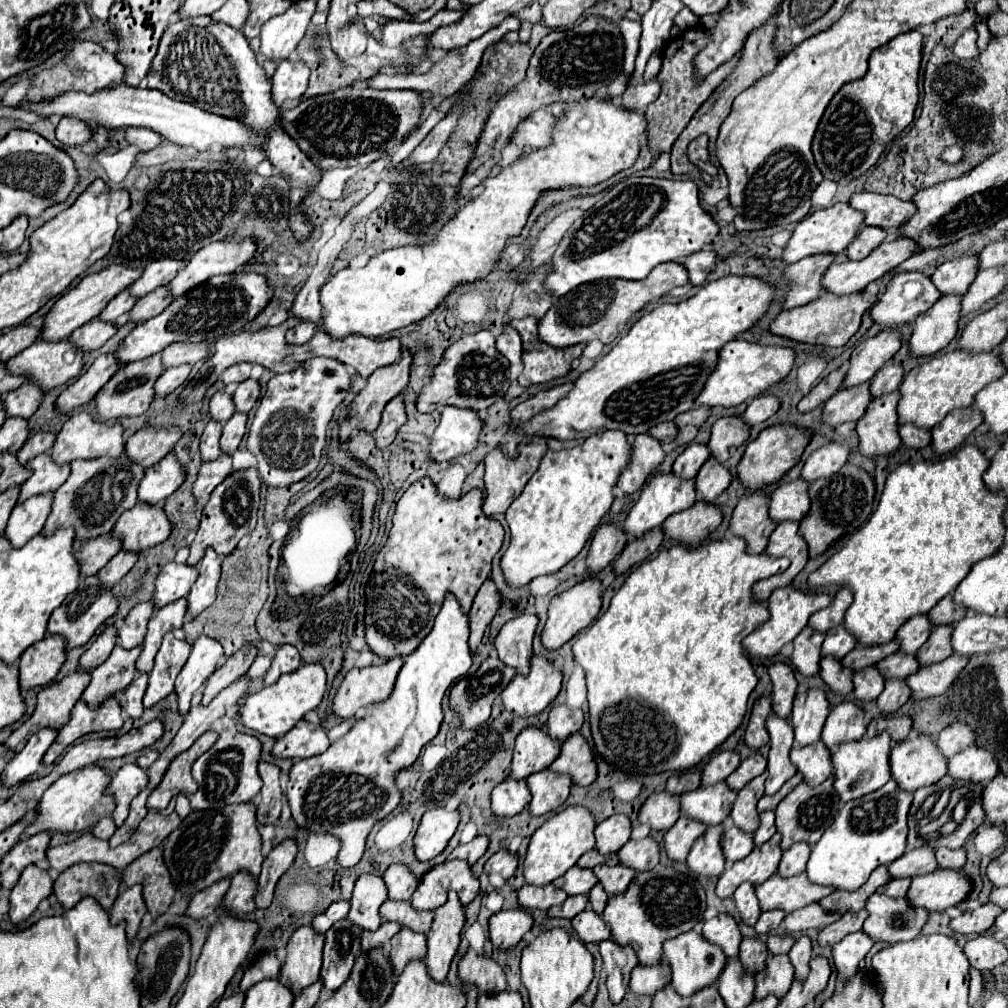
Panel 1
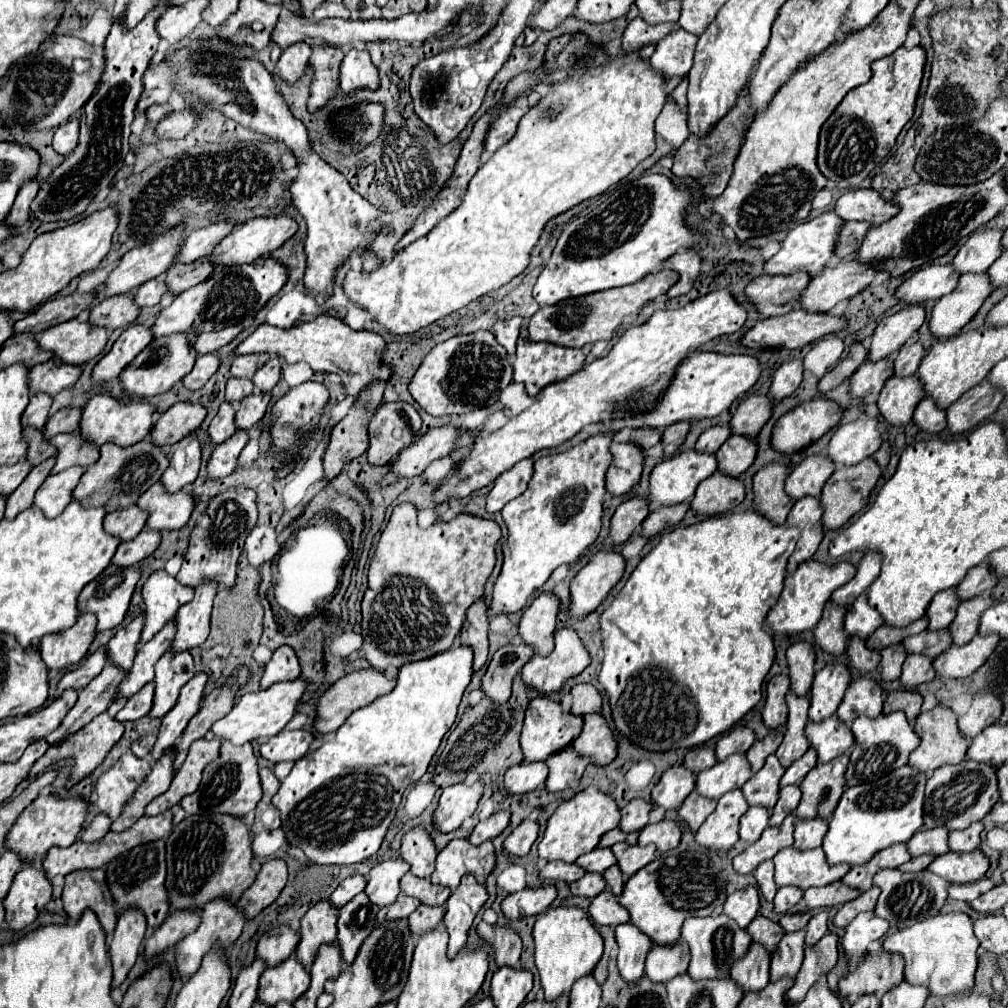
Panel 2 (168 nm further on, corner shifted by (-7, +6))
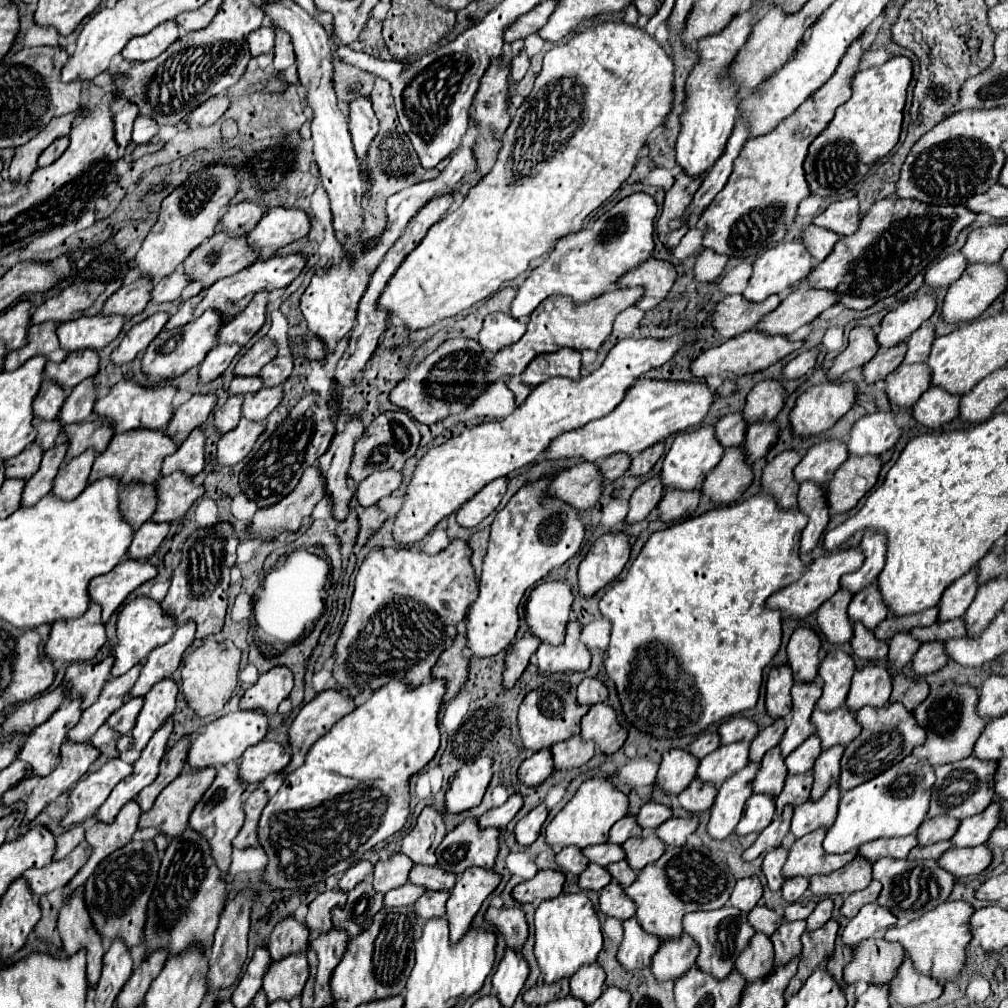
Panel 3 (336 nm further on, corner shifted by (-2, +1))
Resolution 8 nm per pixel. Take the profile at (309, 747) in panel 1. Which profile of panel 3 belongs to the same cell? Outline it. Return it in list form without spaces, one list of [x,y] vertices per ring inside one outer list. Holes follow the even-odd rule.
[[[260,741],[246,749],[238,763],[238,779],[242,783],[260,783],[270,773],[278,773],[290,761],[290,755],[276,741]]]

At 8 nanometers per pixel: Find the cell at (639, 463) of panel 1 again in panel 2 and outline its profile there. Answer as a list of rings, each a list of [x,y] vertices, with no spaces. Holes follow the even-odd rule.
[[[635,442],[611,444],[613,464],[607,470],[607,492],[619,496],[629,492],[641,478],[645,452]]]

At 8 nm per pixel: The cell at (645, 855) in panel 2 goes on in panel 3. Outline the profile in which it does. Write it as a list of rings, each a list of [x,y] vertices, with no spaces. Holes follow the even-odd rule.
[[[650,833],[648,837],[630,837],[630,841],[626,841],[622,847],[626,851],[626,861],[634,871],[640,871],[648,863],[658,861],[666,849],[656,833]]]

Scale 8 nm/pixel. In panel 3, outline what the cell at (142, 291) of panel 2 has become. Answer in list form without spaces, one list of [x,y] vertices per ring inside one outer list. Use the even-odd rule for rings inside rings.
[[[180,267],[172,275],[164,277],[160,283],[156,283],[156,287],[152,289],[152,301],[156,301],[156,303],[176,301],[186,285],[190,285],[190,277],[186,277],[184,269]]]

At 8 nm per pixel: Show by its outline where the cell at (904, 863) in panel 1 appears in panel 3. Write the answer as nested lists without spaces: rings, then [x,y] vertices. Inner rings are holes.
[[[934,817],[934,819],[926,819],[920,827],[918,827],[918,845],[926,847],[932,845],[936,841],[944,841],[950,839],[956,829],[958,829],[960,821],[954,821],[954,817]]]

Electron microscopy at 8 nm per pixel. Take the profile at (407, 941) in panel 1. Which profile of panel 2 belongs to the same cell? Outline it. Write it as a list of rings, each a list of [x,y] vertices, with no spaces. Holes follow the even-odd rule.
[[[419,906],[411,916],[409,916],[409,928],[411,928],[411,934],[413,936],[423,936],[431,930],[435,930],[441,920],[443,920],[443,914],[445,910],[441,906],[433,908],[433,906]]]

